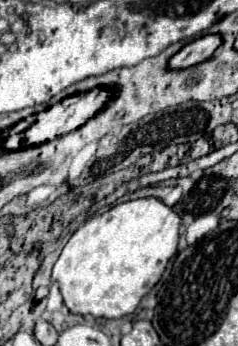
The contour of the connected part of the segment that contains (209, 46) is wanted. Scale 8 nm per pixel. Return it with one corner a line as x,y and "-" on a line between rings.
204,35
186,43
176,55
170,57
168,69
188,69
212,57
212,53
222,45
220,35

